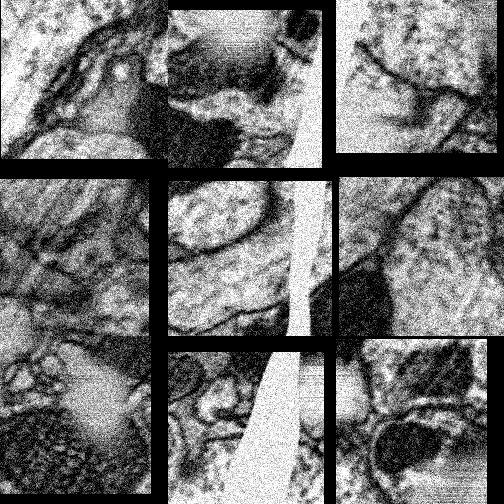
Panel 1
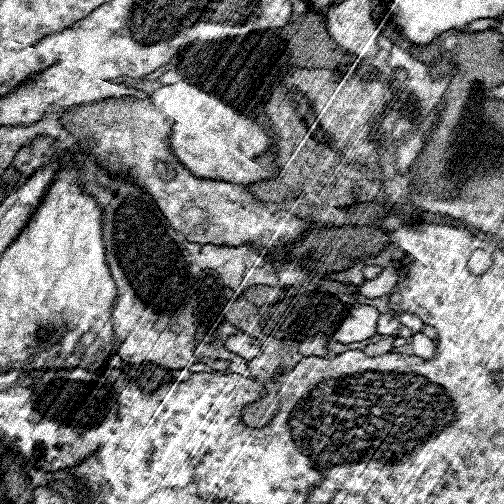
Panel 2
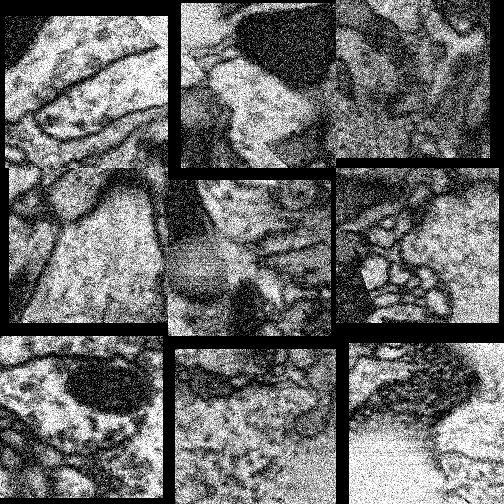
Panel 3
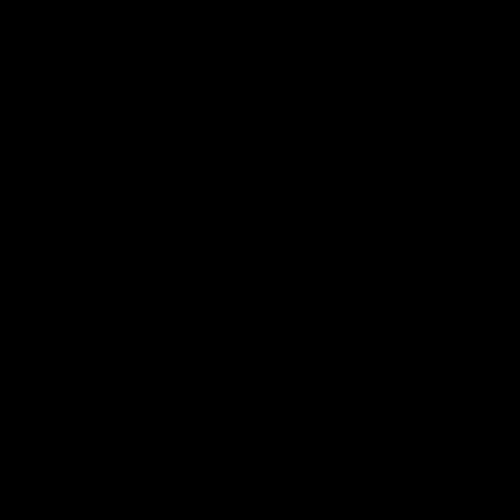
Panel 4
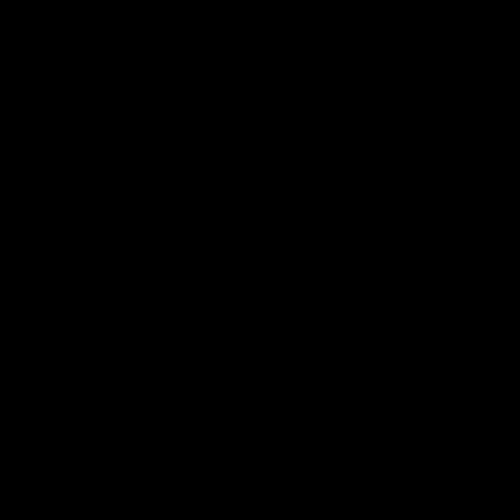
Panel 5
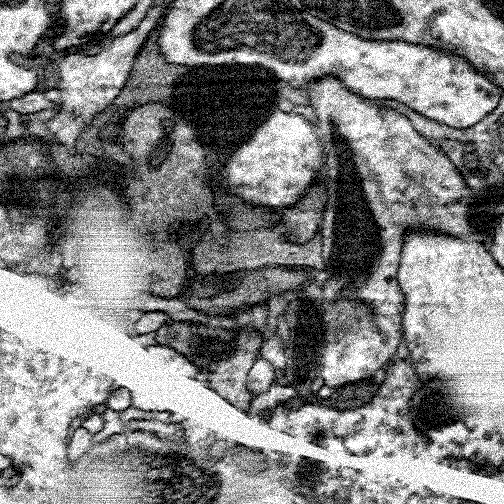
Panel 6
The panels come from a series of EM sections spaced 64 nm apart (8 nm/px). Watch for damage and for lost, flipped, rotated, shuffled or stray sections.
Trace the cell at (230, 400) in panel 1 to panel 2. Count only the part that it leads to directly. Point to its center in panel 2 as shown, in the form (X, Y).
(240, 344)

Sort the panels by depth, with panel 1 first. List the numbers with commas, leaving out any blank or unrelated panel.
1, 2, 3, 6

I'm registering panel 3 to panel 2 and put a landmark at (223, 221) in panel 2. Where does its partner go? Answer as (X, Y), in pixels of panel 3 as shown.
(264, 226)

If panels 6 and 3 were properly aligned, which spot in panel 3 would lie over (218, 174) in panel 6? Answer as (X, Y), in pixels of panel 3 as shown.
(301, 106)

